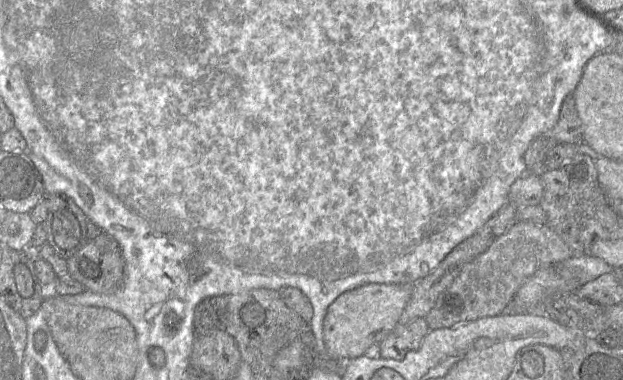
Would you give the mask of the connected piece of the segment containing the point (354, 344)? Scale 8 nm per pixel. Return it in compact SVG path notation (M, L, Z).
M367 284L340 295L330 304L323 320L323 342L327 356L347 361L368 352L376 352L378 345L398 326L412 292L413 284Z

